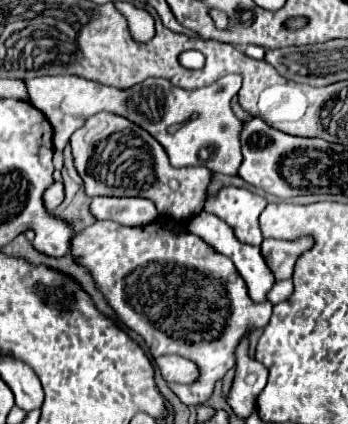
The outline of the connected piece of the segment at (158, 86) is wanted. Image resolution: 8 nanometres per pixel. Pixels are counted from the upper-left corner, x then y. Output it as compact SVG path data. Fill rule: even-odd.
M237 74L223 76L221 80L213 82L211 86L197 88L197 90L185 90L185 88L173 86L167 78L147 78L141 84L135 84L127 90L105 86L105 84L93 82L93 80L85 80L81 76L41 76L41 78L33 78L33 80L23 80L23 82L29 90L29 102L35 108L39 108L45 114L45 118L49 118L49 124L53 126L53 146L55 146L53 165L55 170L63 168L63 152L57 150L65 150L71 134L77 128L81 128L89 116L93 116L101 110L121 114L121 116L129 118L131 122L135 122L137 126L145 128L165 148L173 166L205 166L211 172L231 174L239 168L239 164L243 160L241 158L241 144L239 144L241 122L237 120L237 116L233 114L233 110L229 106L231 98L241 88L241 76L237 76Z

